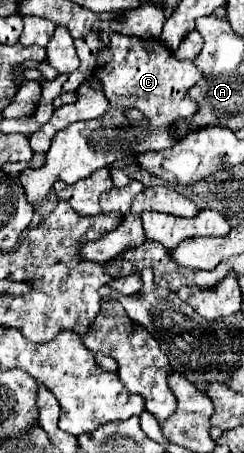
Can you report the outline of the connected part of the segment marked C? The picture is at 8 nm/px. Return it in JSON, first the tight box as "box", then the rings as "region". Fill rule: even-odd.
{"box":[19,33,201,205],"region":[[[113,33],[109,47],[97,55],[95,75],[103,83],[111,109],[95,121],[73,123],[57,133],[47,153],[47,163],[21,173],[19,179],[25,187],[25,195],[33,205],[47,197],[57,179],[73,185],[101,167],[111,167],[115,161],[133,161],[135,155],[145,151],[169,149],[181,139],[175,133],[175,121],[189,119],[197,113],[197,103],[193,103],[187,93],[201,79],[201,71],[197,71],[193,61],[175,59],[173,51],[155,37],[143,39]],[[129,109],[139,109],[143,113],[141,123],[125,123],[125,111]]]}

